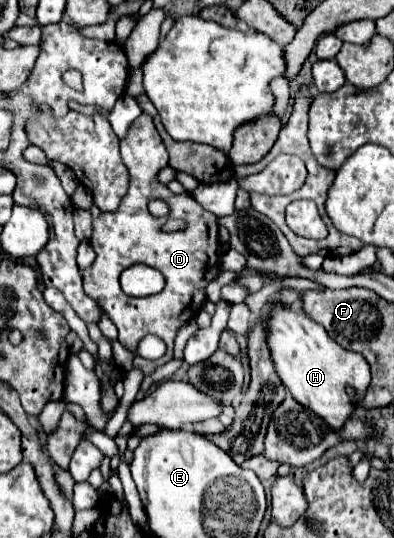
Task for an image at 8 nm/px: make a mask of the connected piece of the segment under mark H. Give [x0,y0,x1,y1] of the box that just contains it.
[267,304,369,432]

